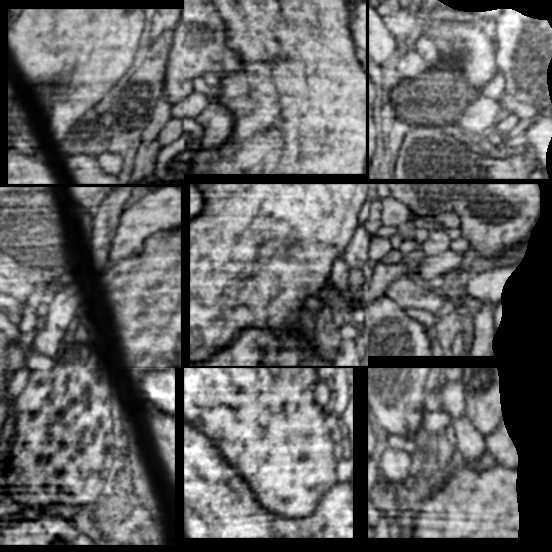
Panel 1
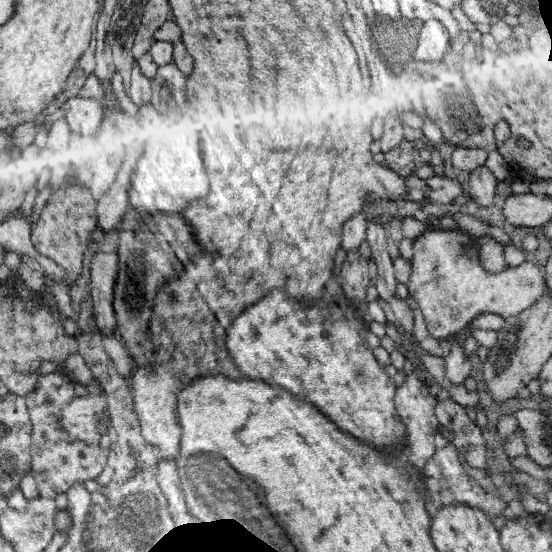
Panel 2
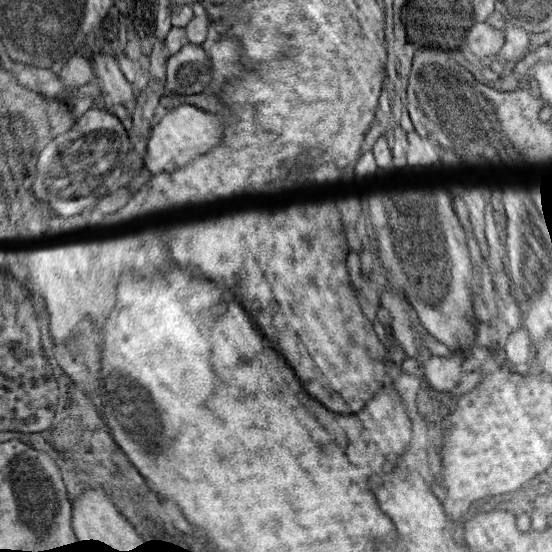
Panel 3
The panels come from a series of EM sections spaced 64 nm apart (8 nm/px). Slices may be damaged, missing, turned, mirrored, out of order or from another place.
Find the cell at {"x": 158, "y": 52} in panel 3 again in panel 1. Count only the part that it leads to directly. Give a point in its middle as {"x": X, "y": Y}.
{"x": 146, "y": 160}

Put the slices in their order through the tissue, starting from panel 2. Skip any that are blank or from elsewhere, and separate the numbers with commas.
2, 1, 3

